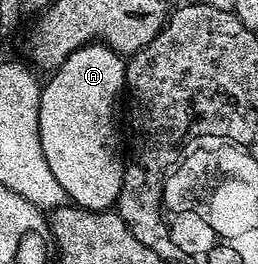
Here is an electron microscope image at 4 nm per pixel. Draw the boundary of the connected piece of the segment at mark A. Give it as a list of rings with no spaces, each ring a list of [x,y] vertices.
[[[101,44],[83,46],[81,50],[72,52],[64,65],[58,67],[56,73],[51,77],[55,78],[51,80],[50,87],[47,85],[42,91],[39,130],[42,133],[43,146],[46,158],[49,160],[49,167],[52,168],[56,180],[60,180],[67,199],[73,205],[84,210],[109,211],[117,203],[120,192],[122,191],[122,177],[126,175],[127,163],[124,161],[124,158],[122,162],[122,130],[118,127],[118,97],[121,96],[122,89],[128,86],[128,78],[126,82],[126,66],[122,62],[125,62],[123,55],[117,54],[116,51],[110,49],[108,46]]]

